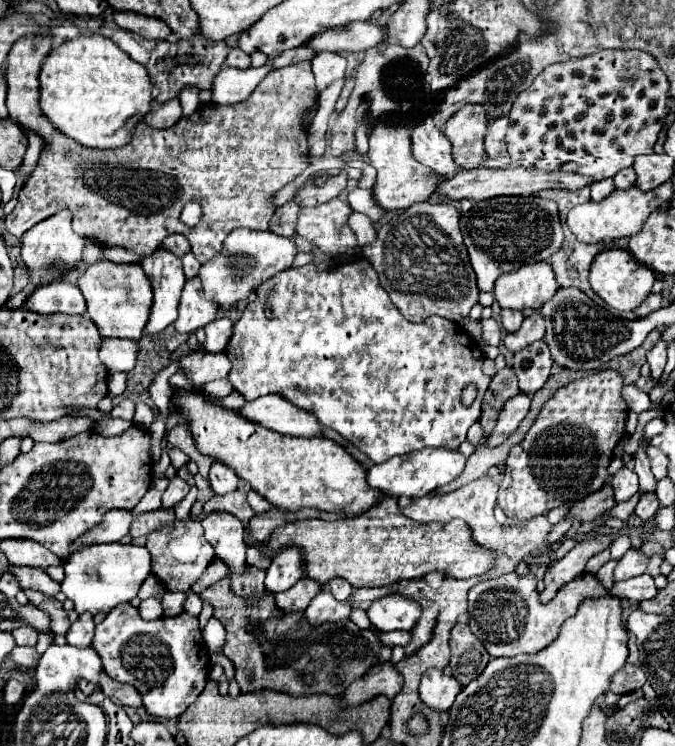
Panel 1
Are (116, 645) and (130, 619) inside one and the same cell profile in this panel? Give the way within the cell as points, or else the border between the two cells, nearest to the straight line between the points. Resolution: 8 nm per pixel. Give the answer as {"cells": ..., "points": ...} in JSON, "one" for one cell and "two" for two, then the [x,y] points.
{"cells":"one","points":[[126,632]]}

